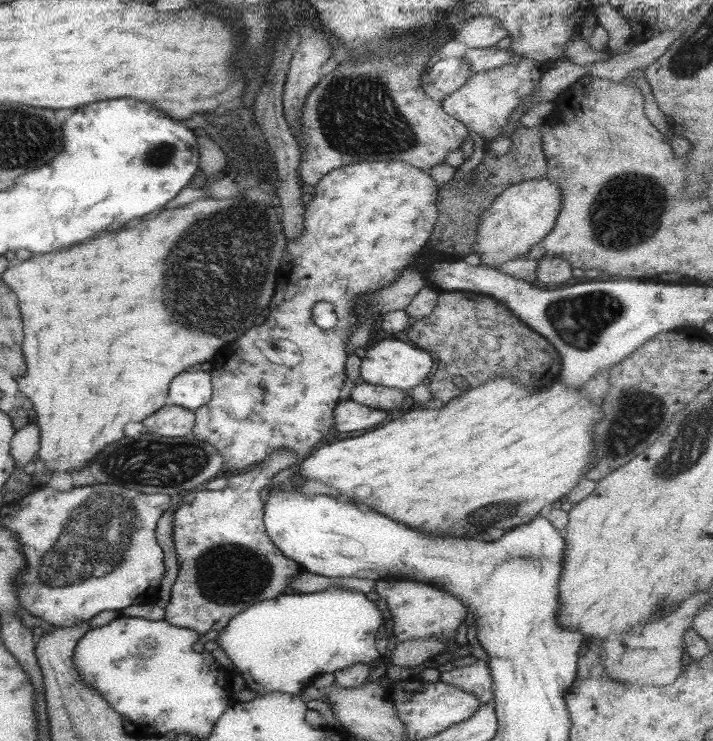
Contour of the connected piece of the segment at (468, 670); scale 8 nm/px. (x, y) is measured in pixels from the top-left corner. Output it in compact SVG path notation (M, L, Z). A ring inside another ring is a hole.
M475 658L473 663L463 668L439 672L439 681L471 694L481 705L492 704L493 681L485 661Z

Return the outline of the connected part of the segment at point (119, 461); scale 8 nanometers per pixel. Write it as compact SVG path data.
M145 430L139 438L131 440L123 436L117 442L107 445L93 457L91 463L87 463L87 467L69 472L69 476L71 476L73 487L117 482L125 488L135 488L143 494L166 494L175 501L182 493L193 491L197 484L203 484L209 478L215 478L217 472L224 472L224 466L221 464L224 464L224 460L217 450L207 442L195 439L191 432L181 437L165 438Z

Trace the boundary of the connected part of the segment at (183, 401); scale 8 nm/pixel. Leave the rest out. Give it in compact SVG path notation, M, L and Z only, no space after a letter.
M187 370L173 376L168 384L165 405L181 406L194 411L211 398L209 374L201 370Z

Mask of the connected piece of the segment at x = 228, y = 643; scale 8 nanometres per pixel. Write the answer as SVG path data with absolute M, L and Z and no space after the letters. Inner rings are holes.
M329 586L315 594L285 594L253 604L231 618L215 642L221 644L249 690L257 694L285 692L297 696L316 674L382 659L387 638L383 616L373 602L361 592L345 592Z

